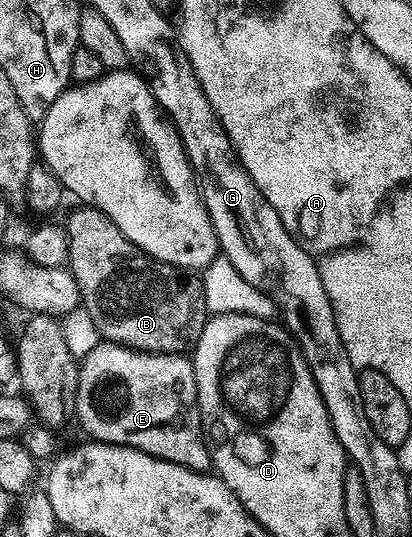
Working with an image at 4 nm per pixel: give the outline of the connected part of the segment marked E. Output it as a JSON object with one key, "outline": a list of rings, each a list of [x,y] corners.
{"outline":[[[100,341],[79,363],[80,379],[76,389],[76,413],[80,426],[89,439],[129,446],[155,458],[208,472],[213,469],[212,452],[208,449],[204,425],[200,423],[196,377],[191,361],[183,354],[144,354],[116,342]]]}

